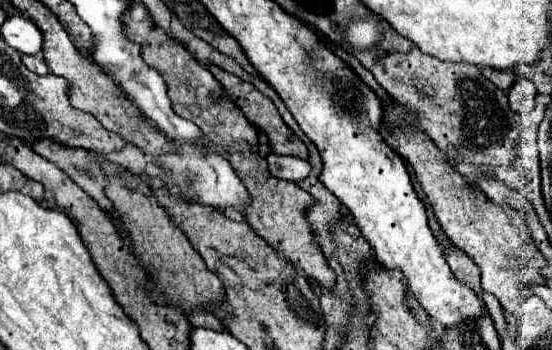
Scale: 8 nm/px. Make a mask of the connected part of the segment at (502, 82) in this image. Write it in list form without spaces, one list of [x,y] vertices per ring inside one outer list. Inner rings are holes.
[[[485,67],[483,69],[483,75],[487,79],[491,79],[499,89],[509,89],[515,83],[515,79],[517,79],[517,73],[515,71],[495,71],[491,67]]]

